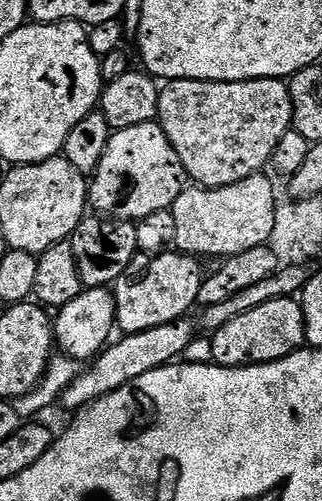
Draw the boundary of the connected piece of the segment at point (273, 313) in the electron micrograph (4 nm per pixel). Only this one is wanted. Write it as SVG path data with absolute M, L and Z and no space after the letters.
M286 294L280 295L275 300L264 302L264 306L256 306L256 310L248 310L248 314L240 314L240 318L232 318L232 322L224 322L224 326L209 337L214 363L221 368L245 368L247 364L271 364L299 351L306 344L306 323L301 303L288 297Z

